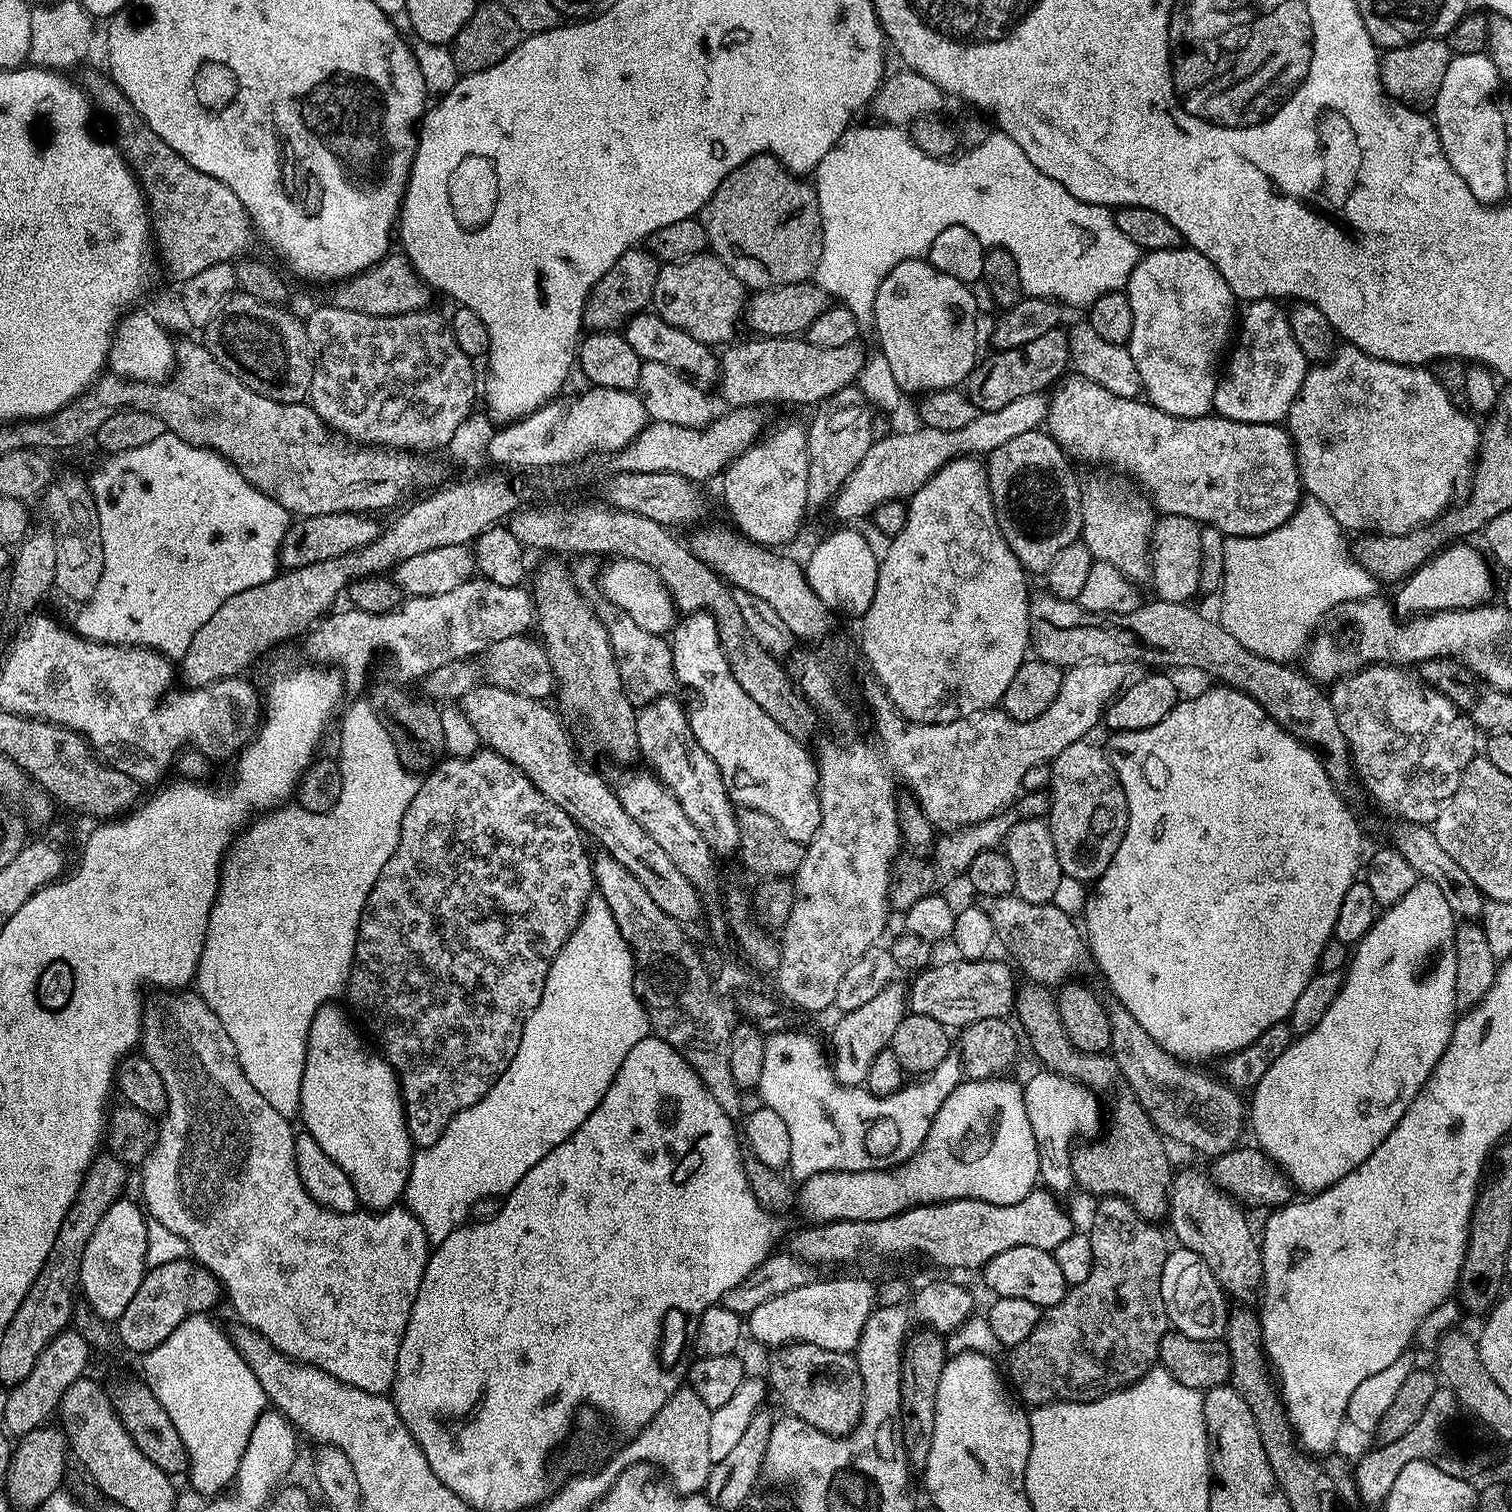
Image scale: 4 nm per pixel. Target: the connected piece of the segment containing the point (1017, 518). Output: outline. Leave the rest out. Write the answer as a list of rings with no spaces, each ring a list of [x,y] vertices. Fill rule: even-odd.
[[[1047,431],[1018,434],[987,453],[988,489],[1002,538],[1029,573],[1047,573],[1058,550],[1081,539],[1084,523],[1080,505],[1081,481],[1072,473],[1073,461]]]

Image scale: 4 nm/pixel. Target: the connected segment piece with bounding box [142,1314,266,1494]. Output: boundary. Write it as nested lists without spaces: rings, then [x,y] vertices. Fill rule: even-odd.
[[[190,1314],[178,1327],[172,1331],[170,1338],[166,1338],[157,1348],[150,1350],[144,1357],[144,1373],[143,1379],[150,1386],[150,1390],[154,1394],[154,1398],[158,1398],[158,1402],[162,1402],[162,1410],[166,1410],[166,1414],[170,1414],[170,1422],[174,1422],[174,1426],[178,1430],[178,1434],[182,1438],[182,1442],[188,1451],[190,1461],[190,1477],[192,1476],[192,1484],[196,1488],[213,1488],[216,1494],[223,1493],[235,1481],[238,1474],[239,1460],[246,1450],[247,1443],[250,1440],[251,1430],[254,1428],[255,1422],[266,1409],[266,1397],[262,1386],[258,1382],[258,1378],[254,1378],[254,1374],[250,1370],[250,1366],[238,1354],[238,1350],[233,1346],[227,1331],[223,1332],[208,1314]]]

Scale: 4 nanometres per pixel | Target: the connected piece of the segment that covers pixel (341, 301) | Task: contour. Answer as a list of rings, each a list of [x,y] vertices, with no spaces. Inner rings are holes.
[[[389,254],[384,259],[371,264],[357,276],[349,276],[347,280],[337,283],[328,292],[327,303],[334,308],[354,310],[371,316],[397,316],[407,312],[423,312],[434,297],[433,289],[428,287],[417,272],[412,269],[412,263],[403,254]]]

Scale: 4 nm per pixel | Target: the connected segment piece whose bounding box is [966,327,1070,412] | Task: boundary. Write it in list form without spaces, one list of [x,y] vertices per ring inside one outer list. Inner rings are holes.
[[[1063,327],[1049,330],[1047,334],[1042,334],[1042,338],[1026,342],[1026,346],[996,350],[993,353],[993,356],[985,360],[983,357],[977,363],[966,381],[966,395],[980,412],[1002,410],[1002,406],[1010,406],[1010,402],[1026,398],[1026,394],[1043,393],[1051,389],[1070,368],[1070,342]]]

